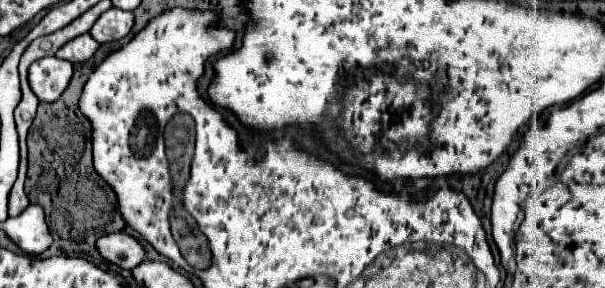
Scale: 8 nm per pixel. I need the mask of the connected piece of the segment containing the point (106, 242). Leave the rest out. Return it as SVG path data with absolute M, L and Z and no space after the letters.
M112 233L98 239L98 251L110 263L122 269L134 269L146 261L146 251L142 243L128 233Z

